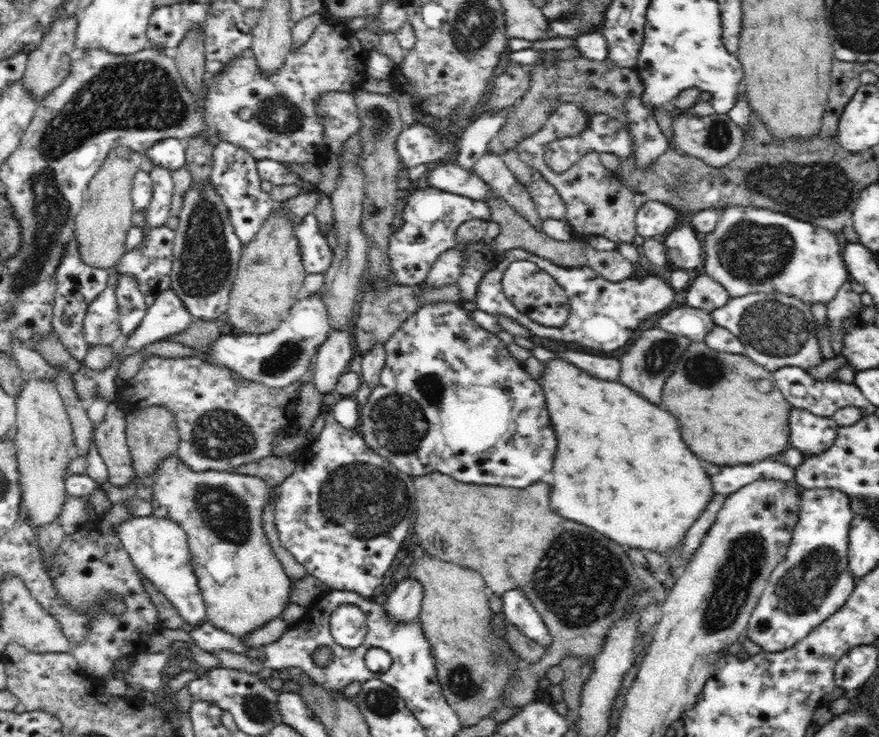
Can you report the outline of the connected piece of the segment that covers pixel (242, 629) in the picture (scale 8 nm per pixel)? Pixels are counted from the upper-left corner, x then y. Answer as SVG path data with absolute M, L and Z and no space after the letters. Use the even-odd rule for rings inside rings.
M165 457L152 473L153 515L170 518L184 530L193 574L203 596L206 622L230 636L248 636L266 626L292 604L294 579L288 577L264 528L262 510L268 502L266 480L252 472L196 472L178 466L178 458ZM192 478L192 480L174 480Z

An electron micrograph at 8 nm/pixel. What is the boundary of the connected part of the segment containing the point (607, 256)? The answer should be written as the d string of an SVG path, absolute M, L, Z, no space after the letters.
M586 240L585 246L587 246L588 267L595 272L598 272L599 276L611 280L612 282L634 277L635 266L630 261L626 260L626 258L622 257L616 250L611 252L596 252L596 250L590 248L590 245L586 244Z

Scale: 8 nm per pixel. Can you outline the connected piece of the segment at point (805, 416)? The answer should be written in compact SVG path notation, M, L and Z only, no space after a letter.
M798 408L790 412L790 447L802 449L810 457L833 443L839 427L833 417L822 418Z

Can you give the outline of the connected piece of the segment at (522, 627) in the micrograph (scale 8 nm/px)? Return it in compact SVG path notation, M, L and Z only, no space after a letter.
M512 590L504 593L502 597L503 609L508 620L516 625L518 630L547 649L553 644L553 638L543 621L541 614L533 607L532 603L522 596L522 592Z

